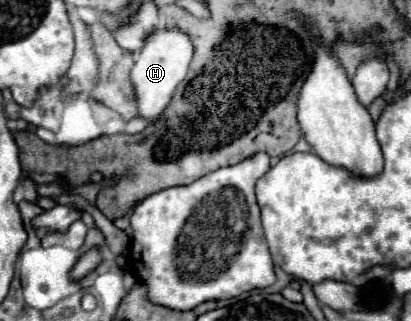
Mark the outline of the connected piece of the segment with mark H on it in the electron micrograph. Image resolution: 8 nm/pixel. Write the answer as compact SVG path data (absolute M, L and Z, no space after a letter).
M158 27L154 33L150 33L150 37L146 39L134 67L132 67L132 85L136 91L136 99L138 99L138 115L146 117L148 121L156 121L160 117L160 113L164 111L164 107L168 105L168 101L172 99L174 89L178 87L178 83L184 81L190 59L192 59L192 41L188 33L182 33L178 27Z

